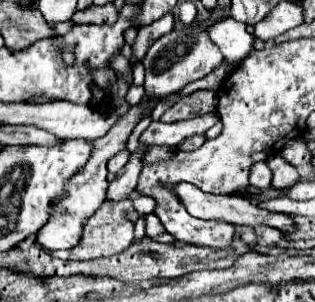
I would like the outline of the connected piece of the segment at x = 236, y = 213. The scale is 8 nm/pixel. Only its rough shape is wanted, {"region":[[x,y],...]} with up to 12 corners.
{"region":[[175,186],[187,212],[203,220],[295,232],[287,214],[261,210],[239,196]]}

